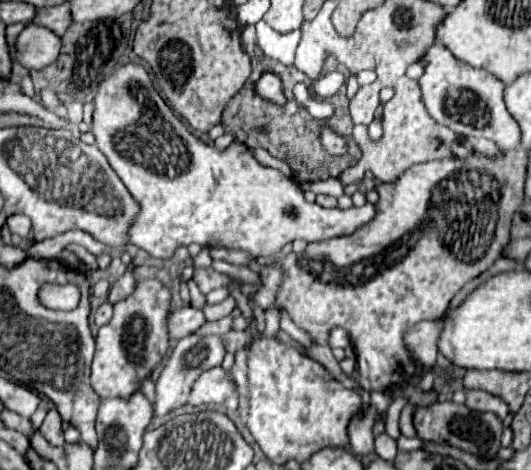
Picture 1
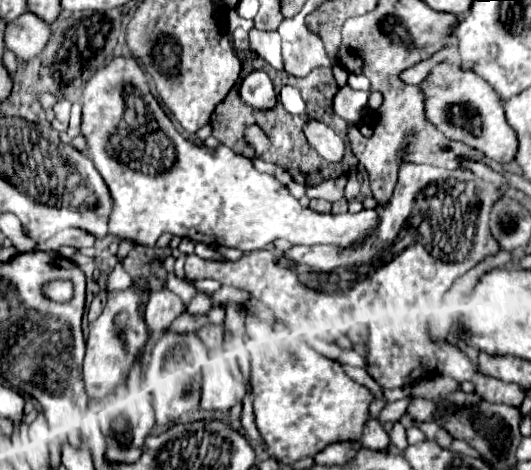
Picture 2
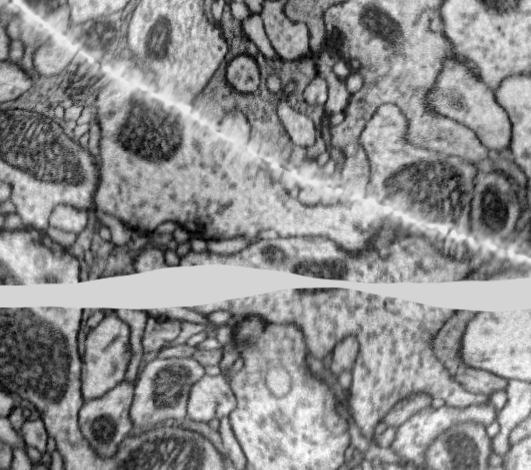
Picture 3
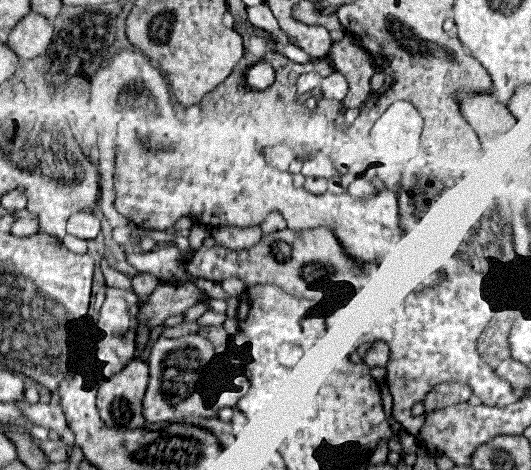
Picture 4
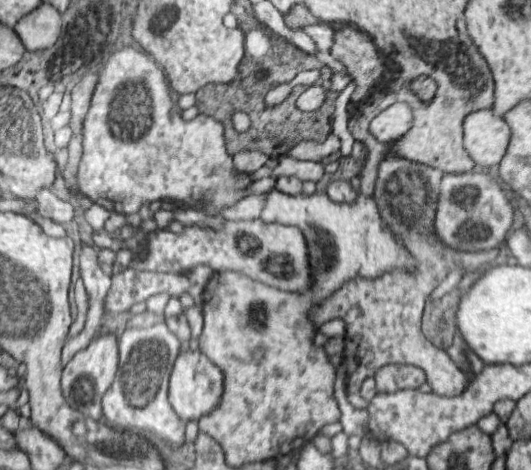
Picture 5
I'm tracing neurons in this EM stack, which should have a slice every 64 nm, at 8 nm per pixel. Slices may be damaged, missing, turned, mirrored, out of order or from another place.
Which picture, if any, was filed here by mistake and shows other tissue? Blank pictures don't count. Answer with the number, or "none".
none

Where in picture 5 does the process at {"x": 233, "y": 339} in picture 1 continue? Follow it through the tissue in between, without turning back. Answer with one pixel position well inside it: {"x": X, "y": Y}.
{"x": 179, "y": 326}

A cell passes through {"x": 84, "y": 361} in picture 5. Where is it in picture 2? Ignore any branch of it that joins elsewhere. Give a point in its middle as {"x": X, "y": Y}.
{"x": 124, "y": 415}

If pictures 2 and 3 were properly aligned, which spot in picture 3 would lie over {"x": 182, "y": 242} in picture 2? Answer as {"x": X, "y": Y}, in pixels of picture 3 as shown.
{"x": 182, "y": 240}

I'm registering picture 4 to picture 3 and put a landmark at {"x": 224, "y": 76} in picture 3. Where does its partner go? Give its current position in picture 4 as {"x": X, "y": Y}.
{"x": 235, "y": 79}

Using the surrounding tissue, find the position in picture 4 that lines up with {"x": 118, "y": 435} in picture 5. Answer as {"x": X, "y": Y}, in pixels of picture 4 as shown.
{"x": 160, "y": 439}

